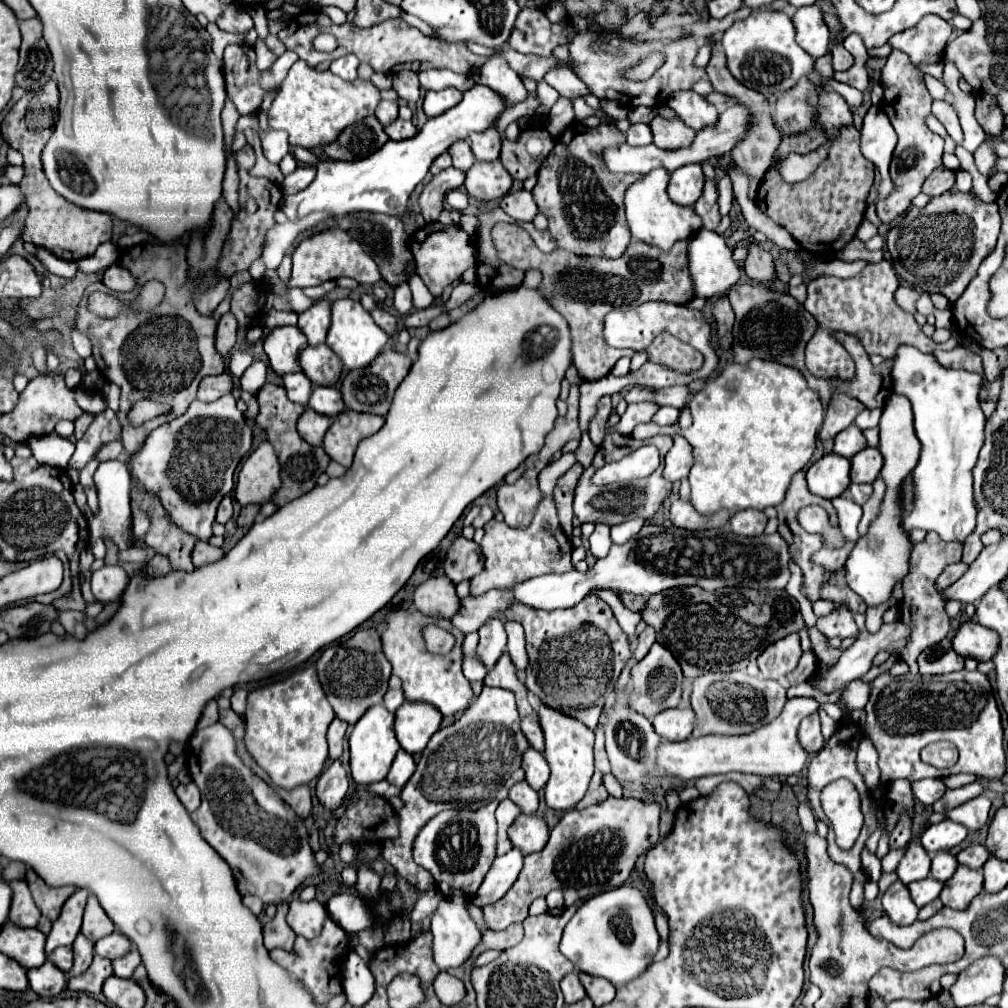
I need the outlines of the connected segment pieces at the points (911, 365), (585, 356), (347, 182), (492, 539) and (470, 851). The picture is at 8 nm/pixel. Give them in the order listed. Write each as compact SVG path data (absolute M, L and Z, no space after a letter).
M909 345L897 349L891 375L893 391L905 395L913 405L915 433L921 441L921 457L911 473L915 487L913 511L903 517L901 525L905 531L935 531L943 541L963 541L973 531L977 515L973 507L971 471L985 439L985 415L979 403L979 391L985 383L983 375L945 369L935 363L933 355Z
M497 223L493 227L493 243L501 263L519 271L541 271L543 281L537 289L549 301L549 305L567 319L573 341L573 365L583 381L605 377L619 357L633 355L629 349L615 349L603 341L603 317L611 309L623 305L637 307L653 299L685 305L693 299L687 267L687 241L677 241L669 251L661 251L659 247L649 247L647 243L633 239L625 249L625 255L617 259L603 259L595 255L573 255L561 249L555 249L553 253L541 253L533 239L529 239L519 225Z
M473 85L469 91L463 93L463 101L459 105L441 113L439 117L429 119L415 137L403 141L387 141L385 147L381 147L367 159L321 161L317 165L317 177L307 189L283 197L281 211L287 215L287 223L275 225L265 233L265 247L261 249L259 259L265 263L267 269L277 269L287 249L293 247L303 233L313 231L335 217L369 211L403 219L409 213L409 195L425 179L431 163L457 139L465 139L471 131L489 129L493 121L503 113L503 109L505 105L501 103L499 95L493 95L493 91L485 85Z
M563 453L557 461L553 461L549 467L545 467L539 473L539 489L543 493L543 499L537 507L537 515L535 515L533 523L527 529L511 529L507 523L501 523L495 519L491 519L485 525L485 537L481 541L485 569L470 580L470 595L479 595L479 593L485 593L493 588L508 589L531 577L551 573L561 574L573 569L571 563L573 546L559 527L557 509L553 503L553 489L555 489L559 477L565 471L569 471L575 463L577 463L575 453Z
M520 768L497 791L495 797L481 809L449 809L433 817L417 835L413 845L413 859L425 867L437 883L437 889L443 895L465 895L473 897L483 883L497 851L497 823L495 809L508 797L509 790L518 781L525 779Z

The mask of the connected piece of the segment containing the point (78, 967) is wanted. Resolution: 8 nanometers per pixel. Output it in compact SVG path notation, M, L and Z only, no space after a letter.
M83 933L77 935L77 939L75 939L75 943L73 943L75 963L73 963L73 969L69 971L69 975L81 975L81 973L91 965L93 947L95 947L95 943L93 943L89 937L85 937Z

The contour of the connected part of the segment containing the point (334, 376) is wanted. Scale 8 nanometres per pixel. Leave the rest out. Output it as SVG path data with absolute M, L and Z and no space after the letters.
M309 345L301 353L301 369L309 381L317 385L335 385L341 377L343 365L341 359L329 351L327 345Z

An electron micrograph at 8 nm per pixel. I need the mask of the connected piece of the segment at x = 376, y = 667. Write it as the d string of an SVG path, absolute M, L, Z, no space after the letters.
M375 627L357 629L353 637L345 641L337 641L323 649L317 659L317 673L323 685L323 691L341 721L355 725L359 717L373 705L383 703L383 695L387 693L387 683L391 675L391 665L381 649L381 637Z

